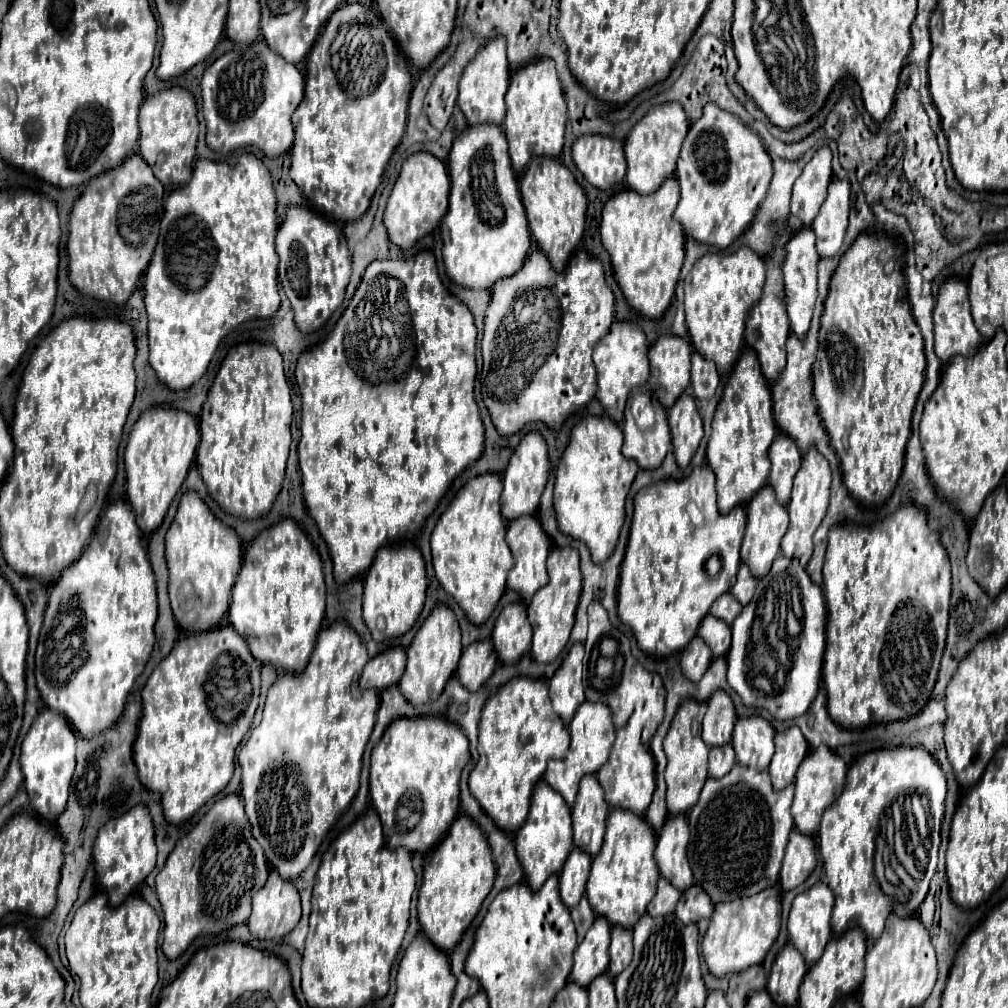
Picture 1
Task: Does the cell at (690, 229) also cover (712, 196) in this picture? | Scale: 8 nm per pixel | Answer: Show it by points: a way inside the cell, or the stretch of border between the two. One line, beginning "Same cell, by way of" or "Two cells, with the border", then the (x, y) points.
Same cell, by way of (707, 214)

